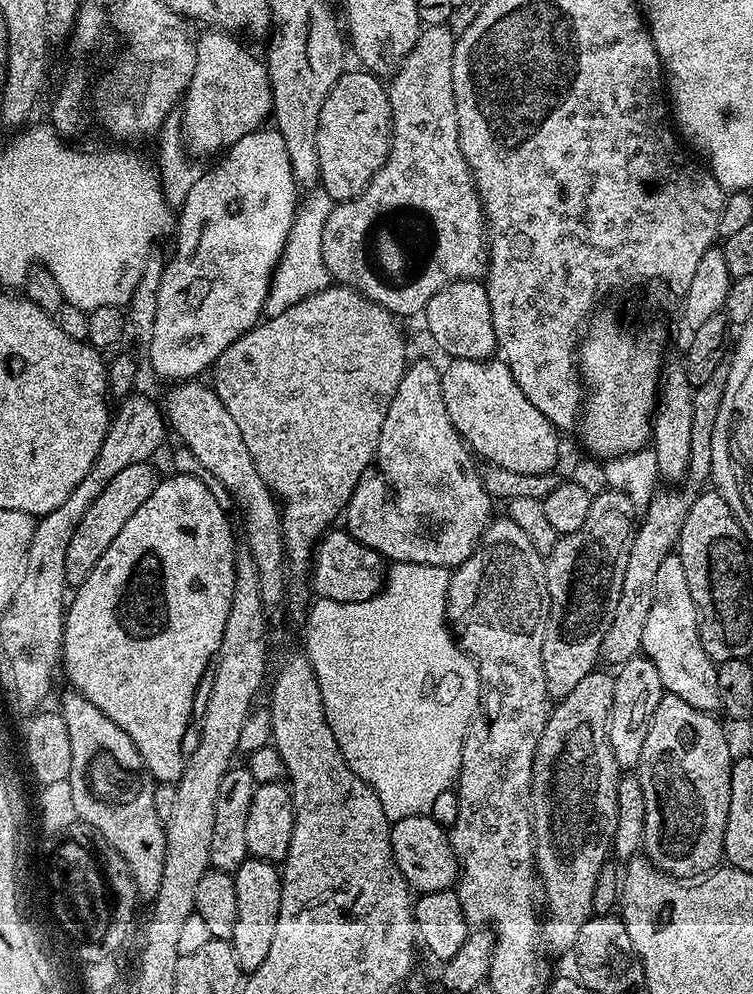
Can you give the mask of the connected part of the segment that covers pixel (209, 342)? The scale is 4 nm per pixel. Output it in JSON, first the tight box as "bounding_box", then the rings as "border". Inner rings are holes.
{"bounding_box":[146,126,298,382],"border":[[[261,126],[255,132],[246,134],[238,138],[232,147],[227,149],[226,154],[219,157],[220,164],[216,164],[212,169],[201,171],[199,178],[191,186],[190,192],[186,194],[184,203],[179,206],[180,221],[176,224],[176,253],[166,260],[163,265],[163,272],[160,278],[160,285],[157,288],[157,314],[153,322],[153,337],[150,341],[150,348],[146,353],[146,359],[152,363],[152,368],[160,376],[165,376],[168,382],[188,382],[199,372],[207,373],[215,364],[216,359],[234,342],[242,333],[250,331],[256,327],[261,319],[268,287],[272,281],[272,271],[276,269],[276,264],[280,260],[280,255],[286,244],[286,238],[292,229],[292,220],[298,211],[298,185],[292,167],[290,166],[290,154],[286,154],[286,142],[282,142],[282,134],[272,126]]]}

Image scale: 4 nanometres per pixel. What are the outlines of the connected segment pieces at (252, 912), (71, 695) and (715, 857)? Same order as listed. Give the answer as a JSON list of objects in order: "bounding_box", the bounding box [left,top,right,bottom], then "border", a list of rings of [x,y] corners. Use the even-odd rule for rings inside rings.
[{"bounding_box":[230,858,282,973],"border":[[[249,858],[235,872],[238,894],[238,922],[234,922],[234,934],[230,941],[234,958],[238,958],[241,973],[258,970],[266,962],[266,953],[274,938],[274,926],[278,926],[278,910],[282,902],[280,889],[281,869],[271,860]]]},{"bounding_box":[58,690,166,901],"border":[[[68,690],[58,705],[60,716],[66,722],[66,731],[70,733],[70,795],[74,798],[74,810],[77,821],[94,826],[118,854],[126,862],[136,887],[137,897],[145,901],[155,900],[158,886],[162,886],[162,866],[166,866],[166,834],[165,821],[158,818],[154,810],[154,790],[157,781],[149,774],[147,766],[142,762],[142,754],[138,754],[138,746],[130,742],[130,734],[122,730],[122,726],[114,726],[94,702],[90,702],[82,693]]]},{"bounding_box":[638,694,734,878],"border":[[[665,694],[658,702],[658,710],[650,718],[650,726],[646,730],[646,742],[642,742],[642,758],[638,765],[638,775],[642,782],[642,795],[646,798],[646,822],[644,823],[643,855],[650,860],[654,867],[672,878],[700,878],[713,871],[721,863],[724,855],[724,835],[726,834],[726,818],[730,814],[730,774],[734,751],[728,745],[728,736],[717,717],[710,712],[703,712],[690,702],[682,702],[682,698]]]}]

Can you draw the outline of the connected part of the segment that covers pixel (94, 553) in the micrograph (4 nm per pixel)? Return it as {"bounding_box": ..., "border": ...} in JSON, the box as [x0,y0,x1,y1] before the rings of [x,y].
{"bounding_box":[64,463,158,586],"border":[[[151,463],[135,464],[126,466],[126,470],[120,471],[119,474],[114,474],[106,490],[102,490],[102,494],[98,494],[98,498],[94,498],[90,508],[82,514],[82,520],[78,522],[73,537],[70,538],[64,559],[69,585],[79,586],[88,577],[88,571],[95,566],[98,558],[102,558],[102,554],[106,554],[110,542],[118,538],[118,530],[122,530],[122,526],[130,522],[130,514],[134,514],[134,510],[138,510],[138,506],[142,506],[142,502],[146,502],[150,494],[154,494],[158,475],[156,476],[152,467]]]}

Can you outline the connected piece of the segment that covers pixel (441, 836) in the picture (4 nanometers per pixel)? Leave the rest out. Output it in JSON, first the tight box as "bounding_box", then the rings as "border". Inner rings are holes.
{"bounding_box":[390,815,458,893],"border":[[[431,815],[411,816],[395,821],[391,825],[390,846],[398,862],[398,870],[406,878],[409,889],[417,893],[449,890],[458,879],[456,855],[445,825],[432,819]],[[417,888],[417,889],[416,889]]]}

